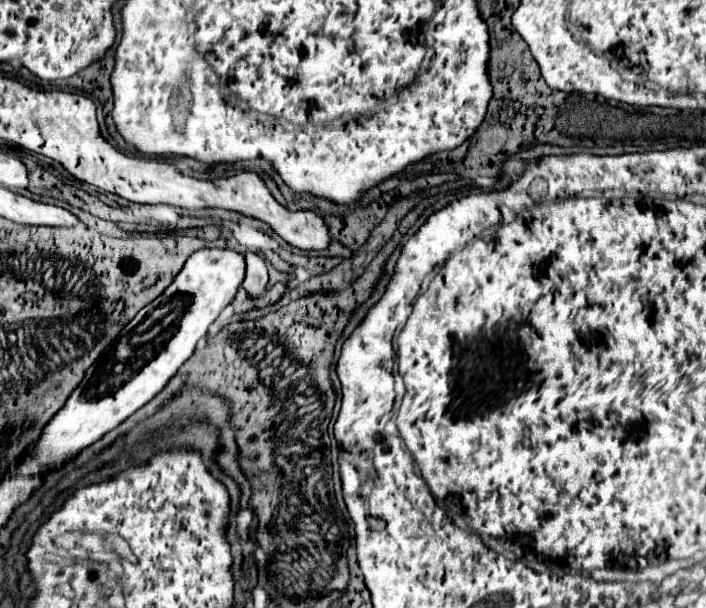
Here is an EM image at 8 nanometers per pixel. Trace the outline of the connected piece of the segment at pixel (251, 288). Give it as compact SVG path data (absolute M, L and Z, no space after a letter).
M246 253L246 279L242 287L248 291L250 297L260 297L266 291L266 283L268 283L266 261L256 253Z

